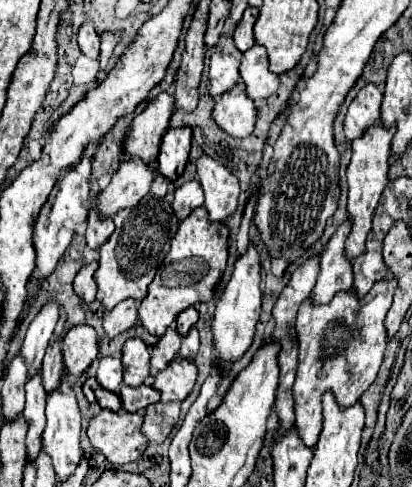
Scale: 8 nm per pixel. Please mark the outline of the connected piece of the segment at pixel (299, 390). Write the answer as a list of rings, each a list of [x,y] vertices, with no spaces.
[[[382,279],[376,281],[372,291],[364,297],[358,297],[354,287],[336,293],[334,299],[328,305],[316,309],[316,313],[310,313],[308,299],[300,305],[296,317],[300,363],[292,391],[294,391],[294,411],[296,411],[294,425],[306,445],[314,447],[318,441],[318,433],[322,431],[324,391],[332,389],[338,403],[342,407],[348,407],[354,405],[376,379],[378,367],[388,347],[384,317],[392,305],[394,289],[396,289],[396,279]]]

